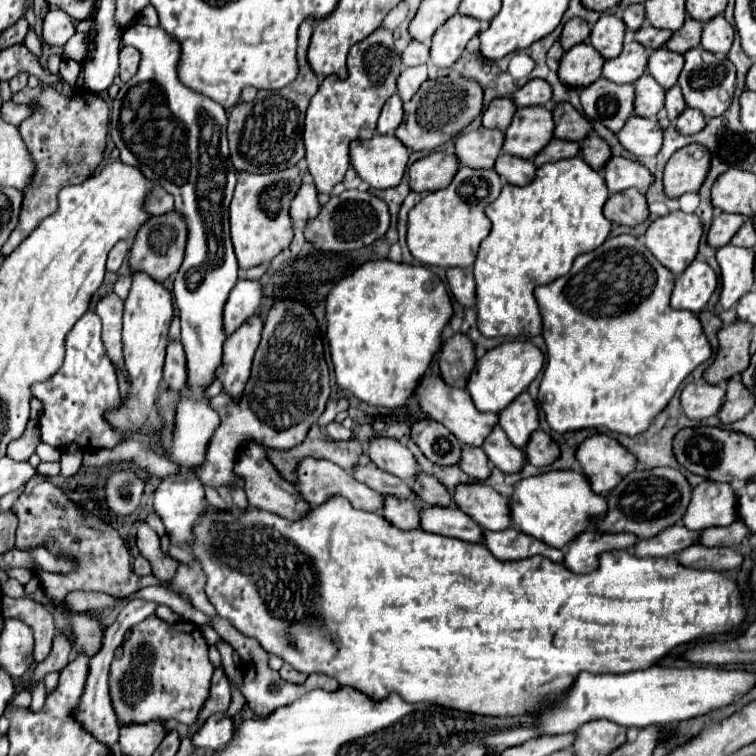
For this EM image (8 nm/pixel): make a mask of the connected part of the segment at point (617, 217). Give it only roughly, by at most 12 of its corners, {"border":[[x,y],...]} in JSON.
{"border":[[625,189],[607,199],[605,217],[615,225],[647,219],[645,195]]}

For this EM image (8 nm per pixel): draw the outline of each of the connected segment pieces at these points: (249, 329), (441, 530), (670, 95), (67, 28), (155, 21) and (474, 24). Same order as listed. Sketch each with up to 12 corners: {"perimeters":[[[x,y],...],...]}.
{"perimeters":[[[253,315],[223,345],[215,371],[233,401],[249,379],[263,321]],[[457,507],[419,511],[423,531],[483,541],[483,529]],[[677,85],[665,93],[665,111],[673,121],[683,109],[681,89]],[[51,7],[43,19],[45,43],[63,47],[75,33],[71,17]],[[149,4],[139,15],[139,22],[159,25],[155,8]],[[449,17],[431,37],[431,63],[451,67],[479,21]]]}

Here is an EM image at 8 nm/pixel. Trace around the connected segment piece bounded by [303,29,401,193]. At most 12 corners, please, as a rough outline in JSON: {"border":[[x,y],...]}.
{"border":[[377,29],[351,47],[349,77],[325,77],[303,141],[319,193],[375,135],[401,57]]}

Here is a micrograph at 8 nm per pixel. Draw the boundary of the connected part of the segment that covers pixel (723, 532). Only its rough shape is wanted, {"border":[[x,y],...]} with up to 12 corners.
{"border":[[741,521],[705,529],[699,545],[733,547],[749,535]]}

